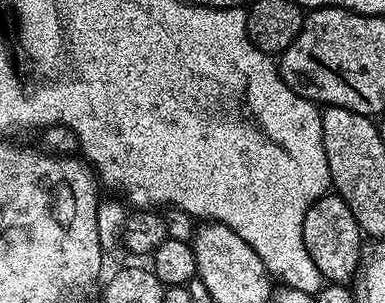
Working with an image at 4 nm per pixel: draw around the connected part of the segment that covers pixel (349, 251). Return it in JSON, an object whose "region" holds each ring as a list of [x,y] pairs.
{"region":[[[335,192],[323,194],[304,214],[302,236],[306,244],[306,252],[310,252],[310,260],[318,264],[318,272],[322,272],[325,283],[348,284],[355,279],[360,269],[360,247],[362,231],[355,220],[354,213]]]}

